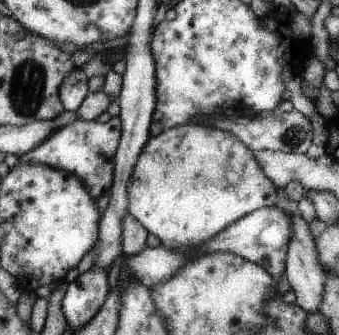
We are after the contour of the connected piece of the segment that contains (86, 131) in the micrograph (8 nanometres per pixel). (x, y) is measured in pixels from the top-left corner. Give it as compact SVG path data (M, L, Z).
M119 116L112 117L106 123L97 120L90 122L76 120L70 125L55 130L47 141L22 155L19 162L45 163L77 174L92 196L98 200L102 195L109 194L112 188L112 181L115 179L116 149L119 147L121 135L123 135L123 122Z

